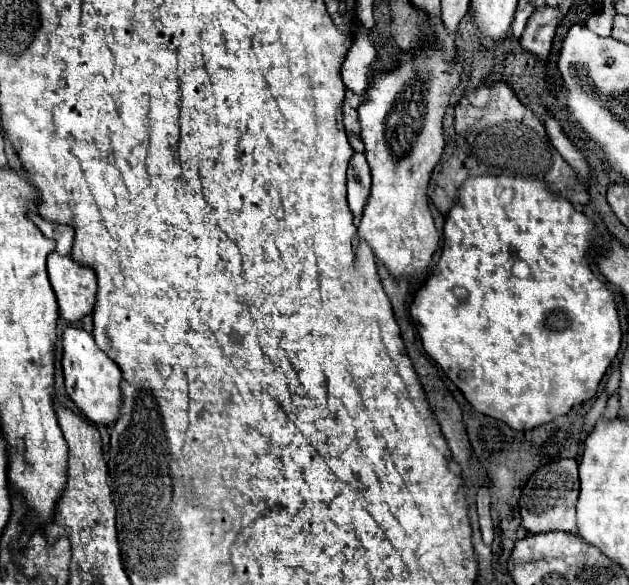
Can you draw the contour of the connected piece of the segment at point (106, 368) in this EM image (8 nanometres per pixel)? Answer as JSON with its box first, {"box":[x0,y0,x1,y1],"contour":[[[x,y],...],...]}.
{"box":[63,326,121,424],"contour":[[[65,326],[63,330],[63,374],[65,374],[65,388],[71,400],[77,404],[77,408],[97,424],[111,424],[115,422],[119,414],[119,402],[121,402],[121,370],[119,366],[105,354],[101,352],[93,336],[79,328],[79,326]]]}

